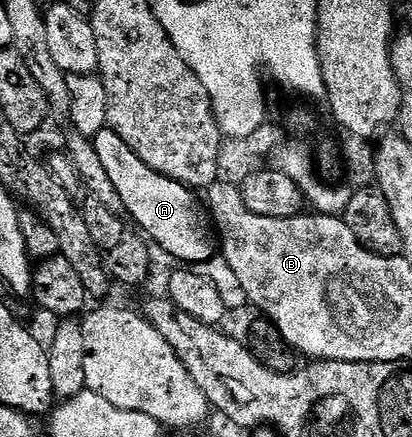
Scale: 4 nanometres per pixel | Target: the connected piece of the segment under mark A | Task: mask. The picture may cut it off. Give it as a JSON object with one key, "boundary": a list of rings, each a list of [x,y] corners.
{"boundary":[[[110,127],[102,129],[93,140],[97,159],[101,159],[113,187],[117,187],[117,195],[121,199],[123,209],[152,242],[155,240],[169,256],[176,257],[179,263],[186,263],[191,267],[216,256],[216,242],[207,238],[207,229],[203,226],[205,213],[201,208],[200,198],[198,201],[195,198],[198,196],[188,186],[177,183],[153,171],[153,167],[141,163],[137,154]]]}

